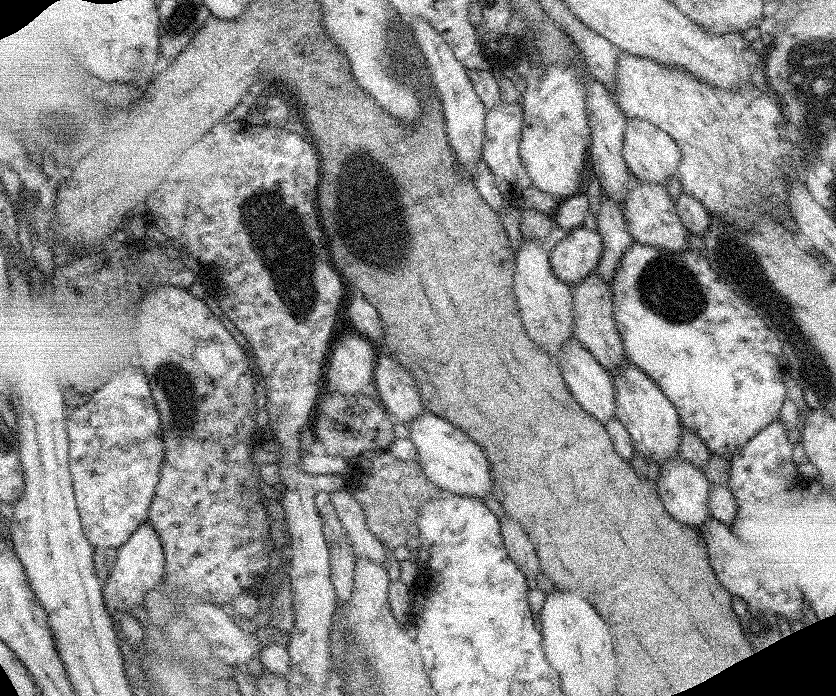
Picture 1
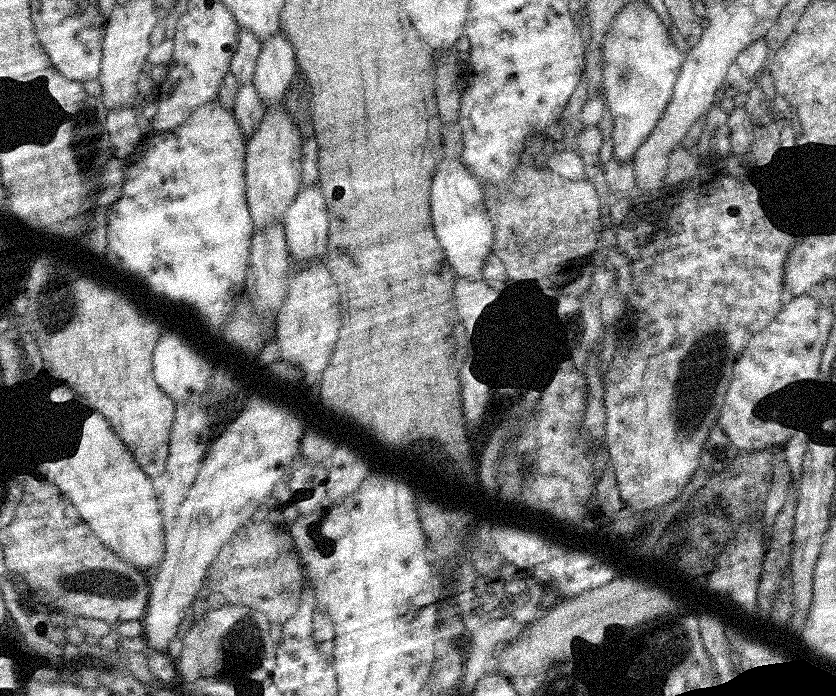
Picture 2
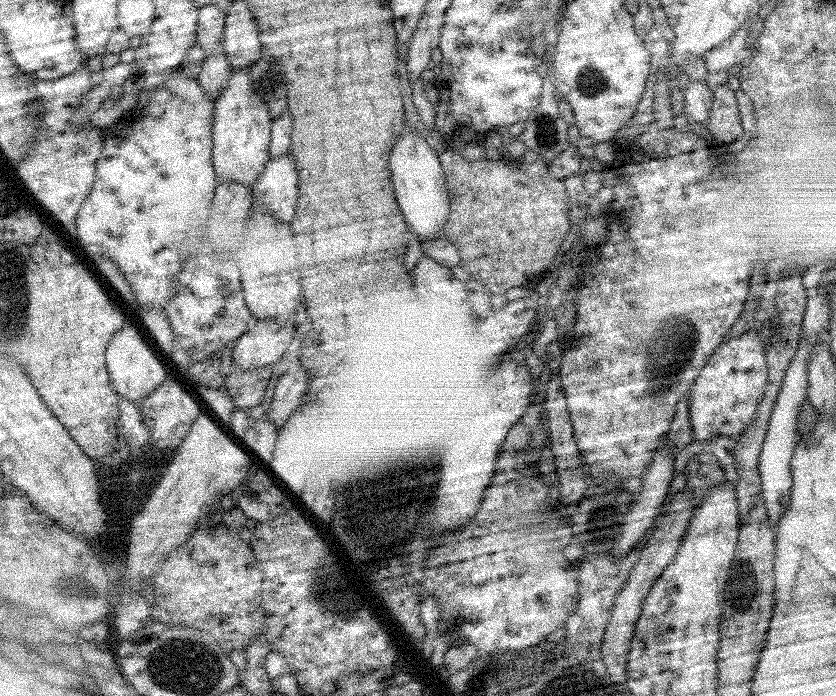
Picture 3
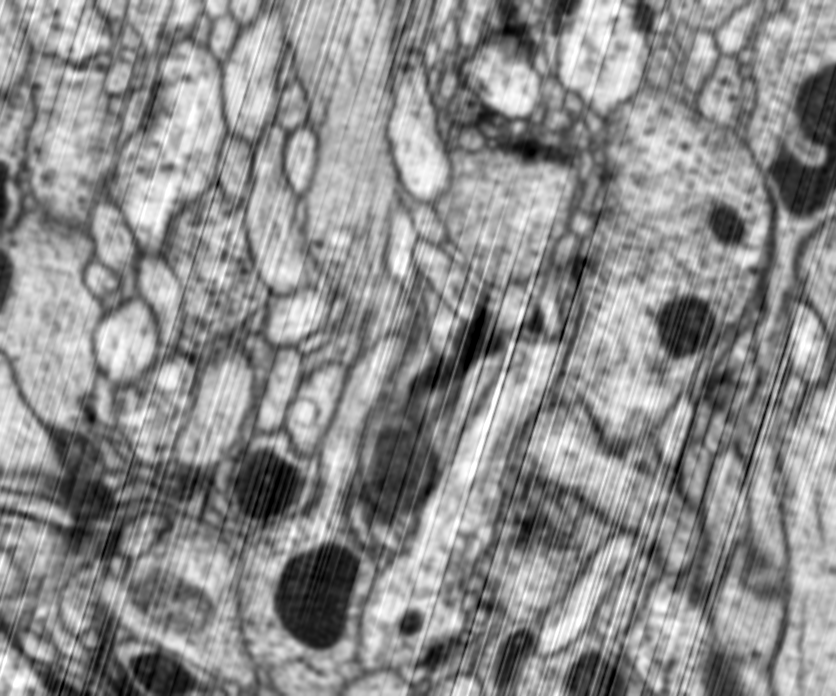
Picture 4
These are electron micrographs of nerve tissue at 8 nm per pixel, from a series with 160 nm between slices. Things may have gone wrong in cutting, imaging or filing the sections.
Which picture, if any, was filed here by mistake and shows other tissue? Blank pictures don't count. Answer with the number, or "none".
none

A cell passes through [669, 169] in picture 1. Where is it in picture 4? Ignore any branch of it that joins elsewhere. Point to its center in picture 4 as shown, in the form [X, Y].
[125, 348]

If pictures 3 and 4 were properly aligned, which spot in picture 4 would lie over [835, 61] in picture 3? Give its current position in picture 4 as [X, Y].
[835, 60]

